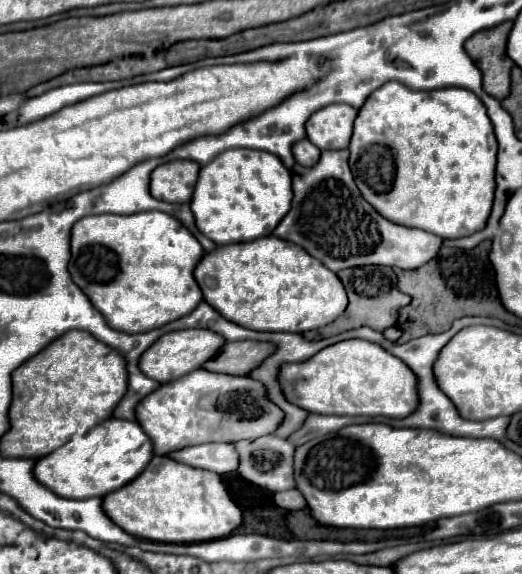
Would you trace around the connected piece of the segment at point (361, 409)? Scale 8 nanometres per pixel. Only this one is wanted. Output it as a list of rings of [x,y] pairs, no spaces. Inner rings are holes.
[[[362,339],[340,341],[332,347],[322,349],[310,361],[282,365],[280,381],[282,381],[282,389],[286,391],[286,399],[298,407],[304,407],[310,413],[402,419],[402,417],[412,415],[418,409],[418,377],[414,375],[414,371],[406,363],[402,363],[398,357],[382,349],[380,345],[362,341]]]

